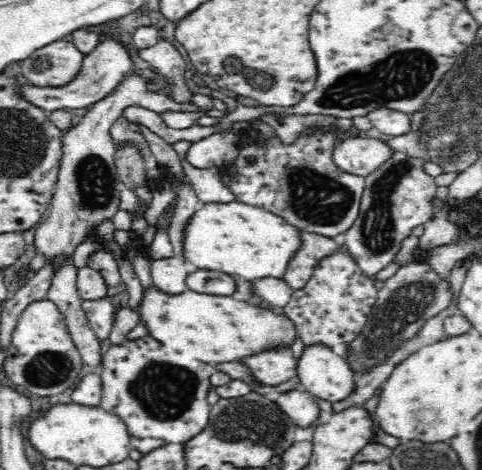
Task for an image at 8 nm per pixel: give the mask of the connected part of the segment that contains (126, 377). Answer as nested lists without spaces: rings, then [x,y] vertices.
[[[147,335],[133,342],[125,341],[121,346],[111,346],[101,360],[102,394],[100,407],[107,412],[116,414],[121,420],[125,420],[131,446],[143,454],[151,452],[165,444],[183,444],[197,436],[207,426],[210,417],[210,405],[207,403],[207,390],[210,384],[211,374],[216,369],[211,364],[193,359],[177,351],[172,351],[167,345]]]

